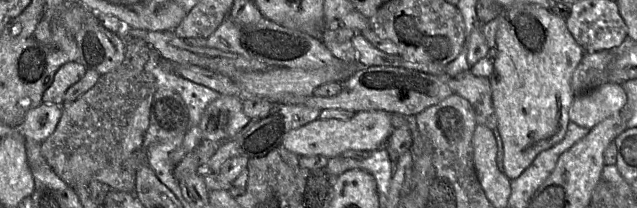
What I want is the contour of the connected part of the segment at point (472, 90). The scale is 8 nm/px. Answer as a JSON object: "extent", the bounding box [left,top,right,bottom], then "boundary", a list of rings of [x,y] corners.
{"extent":[446,70,497,130],"boundary":[[[468,70],[454,77],[447,76],[446,80],[454,94],[465,98],[471,104],[477,125],[484,125],[491,130],[497,128],[489,78],[475,76]]]}

